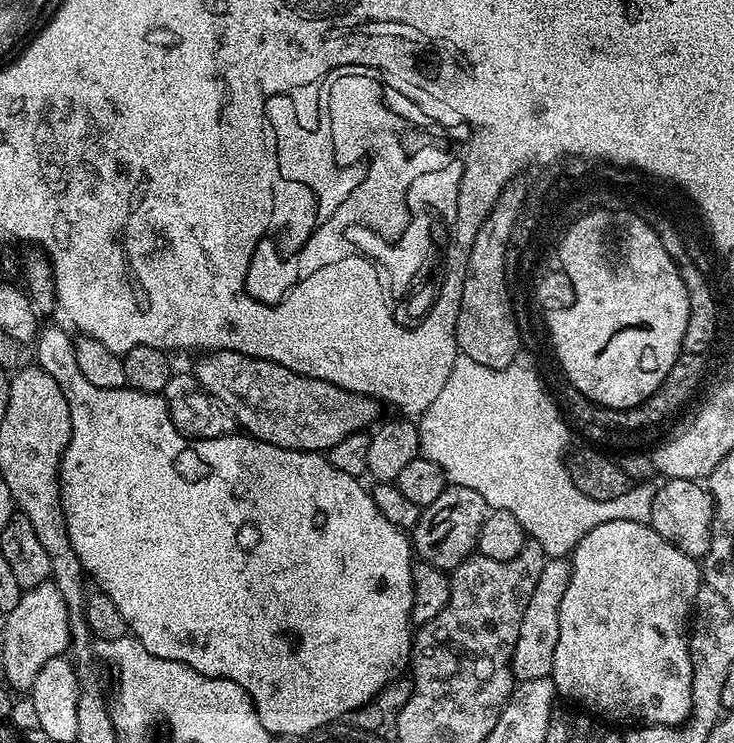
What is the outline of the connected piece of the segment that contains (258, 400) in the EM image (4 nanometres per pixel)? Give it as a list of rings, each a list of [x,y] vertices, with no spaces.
[[[230,350],[210,352],[197,360],[200,361],[194,375],[205,391],[231,413],[247,435],[274,446],[324,454],[338,446],[342,438],[371,429],[381,419],[380,401],[286,370],[286,366],[278,366],[278,362],[266,362]]]

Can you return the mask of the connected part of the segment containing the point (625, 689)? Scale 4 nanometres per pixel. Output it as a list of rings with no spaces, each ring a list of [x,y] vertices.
[[[615,520],[594,526],[590,534],[580,539],[576,551],[571,553],[570,567],[572,577],[566,594],[562,594],[558,646],[550,677],[556,683],[557,693],[605,721],[616,720],[608,722],[681,725],[691,714],[692,664],[688,637],[696,595],[702,586],[701,565],[666,542],[648,524]]]

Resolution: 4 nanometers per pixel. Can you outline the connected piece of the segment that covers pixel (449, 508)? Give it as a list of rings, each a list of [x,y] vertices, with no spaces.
[[[449,485],[420,514],[419,521],[412,529],[413,551],[423,562],[435,568],[449,571],[471,555],[476,547],[477,536],[482,523],[489,514],[489,506],[482,494],[469,487]]]

